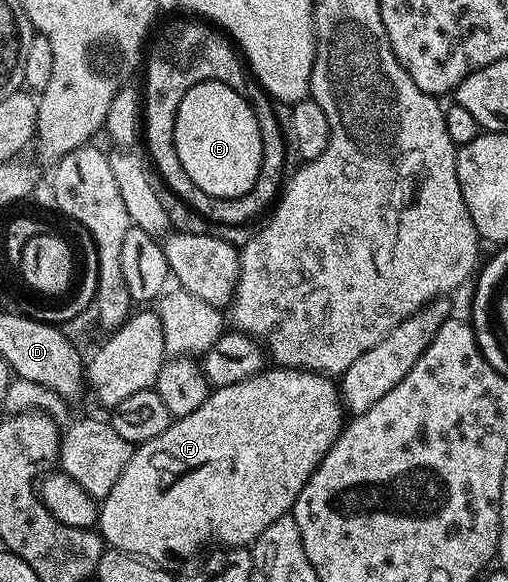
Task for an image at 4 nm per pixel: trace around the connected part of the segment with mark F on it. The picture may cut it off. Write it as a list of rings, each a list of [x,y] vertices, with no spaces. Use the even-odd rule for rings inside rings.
[[[272,365],[246,381],[209,390],[206,401],[202,401],[202,405],[198,405],[194,413],[186,413],[186,417],[171,423],[166,433],[158,433],[158,437],[139,444],[133,450],[126,469],[122,469],[122,477],[118,477],[114,489],[110,489],[108,496],[99,504],[98,534],[109,548],[138,555],[141,559],[147,559],[149,563],[157,565],[168,565],[171,559],[188,559],[203,543],[208,543],[211,539],[217,539],[225,548],[248,547],[256,542],[262,529],[266,529],[266,525],[274,525],[278,517],[291,512],[298,493],[302,493],[302,489],[316,472],[316,466],[324,460],[326,453],[332,449],[336,438],[344,430],[346,426],[344,415],[346,416],[346,408],[341,402],[337,384],[329,376],[319,375],[313,371],[299,371]]]

